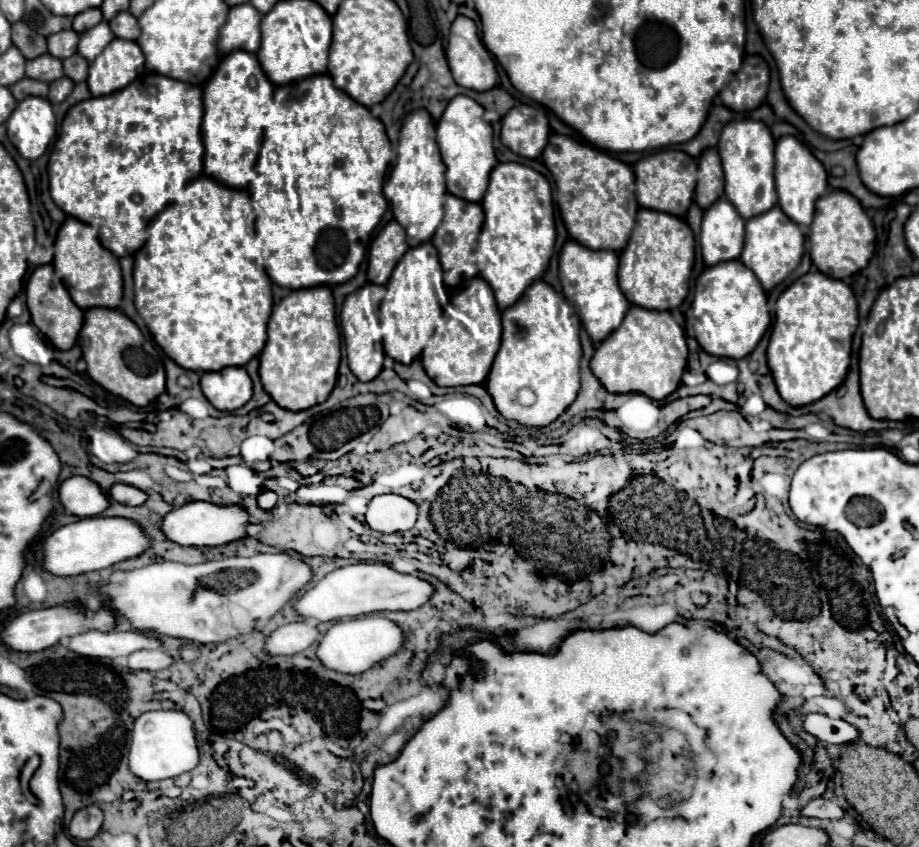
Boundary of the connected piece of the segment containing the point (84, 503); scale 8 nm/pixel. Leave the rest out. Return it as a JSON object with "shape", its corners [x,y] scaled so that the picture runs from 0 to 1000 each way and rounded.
{"shape":[[[75,563],[64,573],[66,596],[82,610],[103,610],[119,599],[116,584],[95,563]]]}

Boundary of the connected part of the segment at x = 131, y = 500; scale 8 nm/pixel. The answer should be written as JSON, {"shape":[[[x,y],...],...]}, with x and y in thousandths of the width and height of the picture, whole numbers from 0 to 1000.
{"shape":[[[123,570],[119,577],[119,589],[134,594],[134,596],[156,596],[160,584],[156,580],[151,580],[149,575],[136,573],[136,570]]]}

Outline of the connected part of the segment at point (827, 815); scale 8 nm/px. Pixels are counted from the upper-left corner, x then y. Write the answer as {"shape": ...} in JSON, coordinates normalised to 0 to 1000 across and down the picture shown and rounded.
{"shape":[[[889,941],[872,953],[872,962],[889,967],[915,967],[919,962],[919,955],[915,955],[911,946],[900,946]]]}

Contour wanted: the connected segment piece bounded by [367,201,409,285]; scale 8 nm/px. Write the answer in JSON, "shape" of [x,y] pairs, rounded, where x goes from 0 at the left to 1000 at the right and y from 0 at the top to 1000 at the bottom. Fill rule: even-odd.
{"shape":[[[422,237],[421,247],[412,264],[417,270],[406,282],[404,296],[402,296],[399,329],[410,336],[419,336],[423,332],[432,308],[445,294],[445,289],[441,285],[441,270],[436,270],[436,266],[432,266],[432,261],[425,261],[429,256]],[[423,261],[425,263],[422,263]]]}

